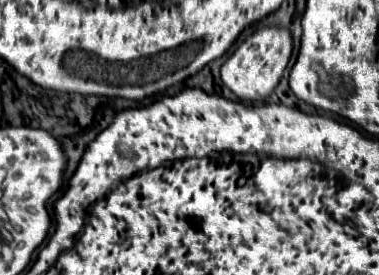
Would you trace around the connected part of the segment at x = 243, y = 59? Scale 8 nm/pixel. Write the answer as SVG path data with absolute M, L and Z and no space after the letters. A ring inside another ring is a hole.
M269 26L269 28L257 30L221 66L221 80L241 102L265 100L279 84L283 70L287 68L287 62L291 58L291 50L293 50L293 38L285 28Z

